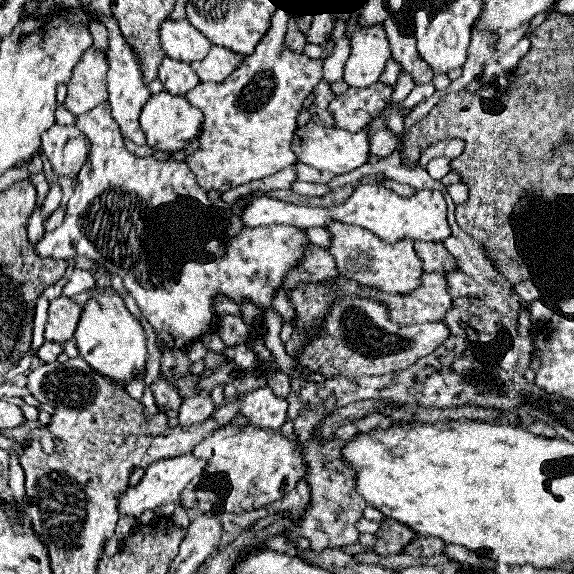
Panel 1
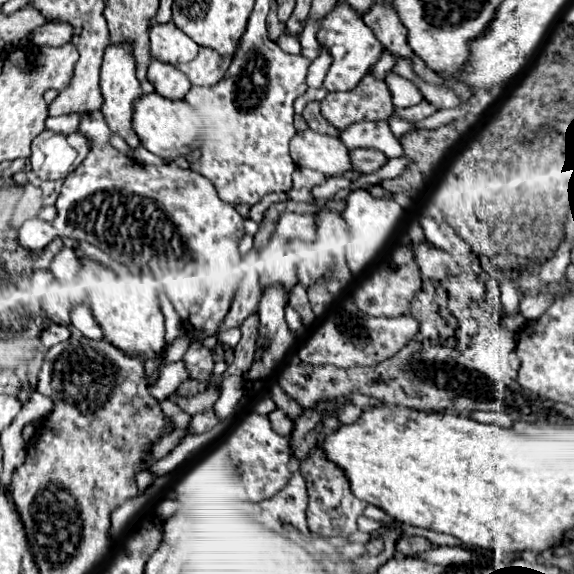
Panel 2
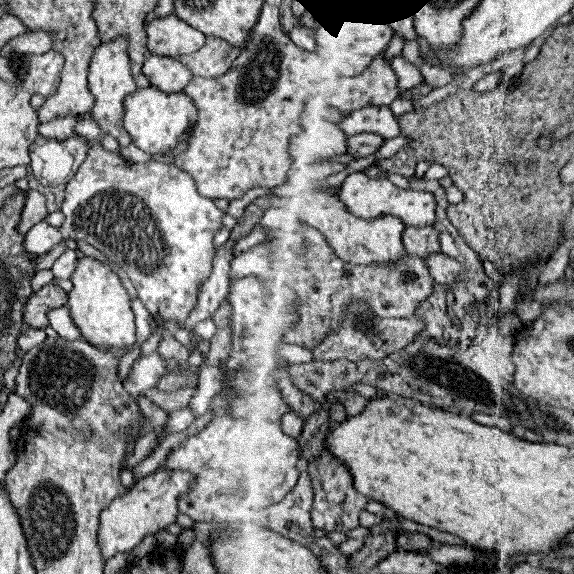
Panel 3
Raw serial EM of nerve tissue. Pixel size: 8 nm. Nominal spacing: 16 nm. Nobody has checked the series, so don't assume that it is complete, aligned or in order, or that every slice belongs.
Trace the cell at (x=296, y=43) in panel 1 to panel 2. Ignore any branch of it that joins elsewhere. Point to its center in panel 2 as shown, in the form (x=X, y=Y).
(x=274, y=29)

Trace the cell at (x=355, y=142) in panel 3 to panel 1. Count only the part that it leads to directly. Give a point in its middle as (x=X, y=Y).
(x=383, y=144)

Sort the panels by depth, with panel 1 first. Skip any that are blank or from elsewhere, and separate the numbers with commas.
1, 2, 3

